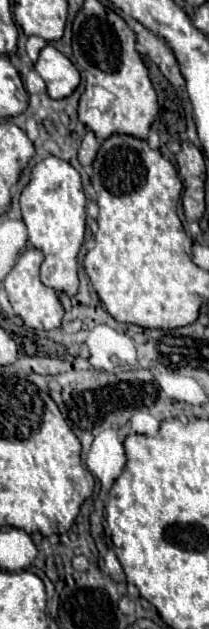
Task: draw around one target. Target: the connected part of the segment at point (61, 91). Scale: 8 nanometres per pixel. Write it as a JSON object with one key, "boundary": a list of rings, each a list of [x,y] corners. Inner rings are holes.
{"boundary":[[[47,44],[39,60],[35,62],[35,70],[47,84],[47,92],[51,98],[67,98],[79,86],[79,70],[71,64],[71,60],[59,52],[55,46]]]}

